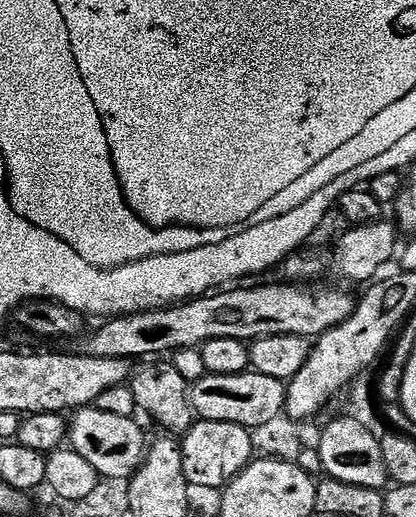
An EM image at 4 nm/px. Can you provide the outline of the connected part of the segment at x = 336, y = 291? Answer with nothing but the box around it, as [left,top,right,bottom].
[76,280,354,360]

